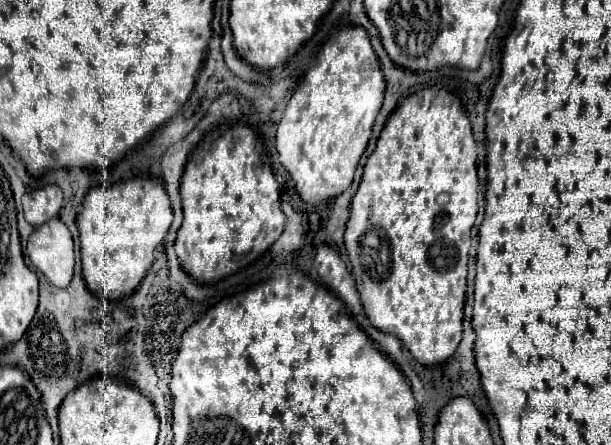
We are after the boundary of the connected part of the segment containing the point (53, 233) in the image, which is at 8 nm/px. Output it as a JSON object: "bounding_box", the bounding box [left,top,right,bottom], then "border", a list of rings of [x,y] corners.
{"bounding_box":[28,217,74,287],"border":[[[56,217],[34,229],[28,239],[32,265],[56,287],[66,287],[74,271],[74,247],[68,227]]]}

